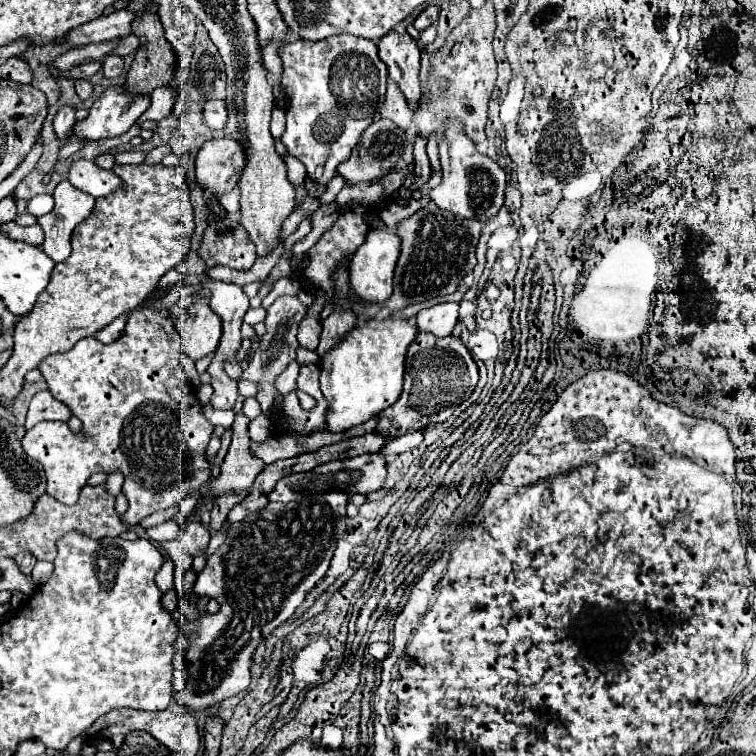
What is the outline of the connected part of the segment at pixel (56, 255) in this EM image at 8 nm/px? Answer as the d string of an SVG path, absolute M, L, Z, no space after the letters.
M68 180L60 182L54 190L54 210L48 216L40 216L38 224L42 226L46 240L42 250L58 264L64 262L70 252L70 234L76 224L80 224L94 208L94 198L76 190Z

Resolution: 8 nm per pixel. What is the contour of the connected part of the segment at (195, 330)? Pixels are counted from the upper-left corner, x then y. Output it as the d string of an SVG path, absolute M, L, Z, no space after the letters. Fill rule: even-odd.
M206 296L192 304L188 310L190 318L178 330L182 336L182 350L196 362L204 356L210 356L218 348L222 326L220 318L212 314Z

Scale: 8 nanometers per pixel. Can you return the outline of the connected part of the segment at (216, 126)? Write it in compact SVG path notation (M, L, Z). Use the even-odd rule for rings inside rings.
M224 100L206 102L202 108L202 116L204 116L204 126L208 126L210 130L222 130L228 120L226 102Z

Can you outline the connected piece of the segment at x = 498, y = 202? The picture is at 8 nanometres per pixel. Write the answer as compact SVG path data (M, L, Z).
M456 118L446 120L446 128L442 128L440 138L440 164L442 164L442 182L430 190L432 202L462 218L476 218L488 220L496 216L504 202L506 190L506 172L500 168L498 162L480 154L476 144L464 134L464 124L456 122Z

